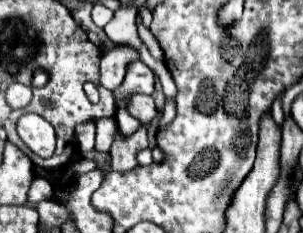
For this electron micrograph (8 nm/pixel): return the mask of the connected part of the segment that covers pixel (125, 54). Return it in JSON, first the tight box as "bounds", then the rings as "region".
{"bounds":[101,44,139,88],"region":[[[119,44],[107,50],[101,58],[101,86],[105,88],[119,86],[125,76],[125,66],[129,66],[131,60],[133,62],[139,60],[139,52],[127,44]]]}

